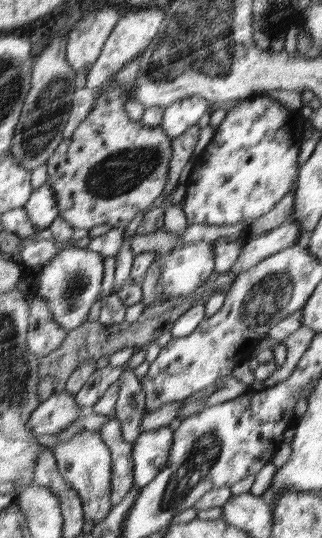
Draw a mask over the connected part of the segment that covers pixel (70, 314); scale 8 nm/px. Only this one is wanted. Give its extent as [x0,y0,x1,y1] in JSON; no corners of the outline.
[37,245,104,331]

